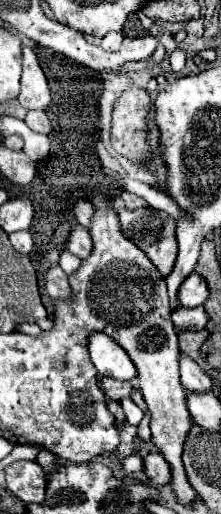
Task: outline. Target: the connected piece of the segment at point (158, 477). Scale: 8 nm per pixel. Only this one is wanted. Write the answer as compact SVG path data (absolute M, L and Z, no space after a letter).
M152 451L144 457L144 471L150 477L154 485L168 485L172 481L172 469L170 463L164 461L164 455L160 451Z

